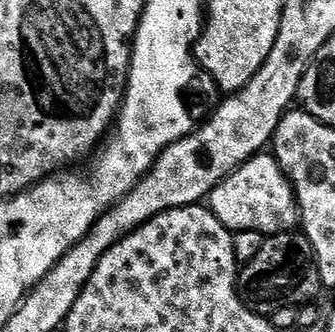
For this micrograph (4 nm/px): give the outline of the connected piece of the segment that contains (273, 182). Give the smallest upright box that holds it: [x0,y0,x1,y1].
[208,152,300,235]

